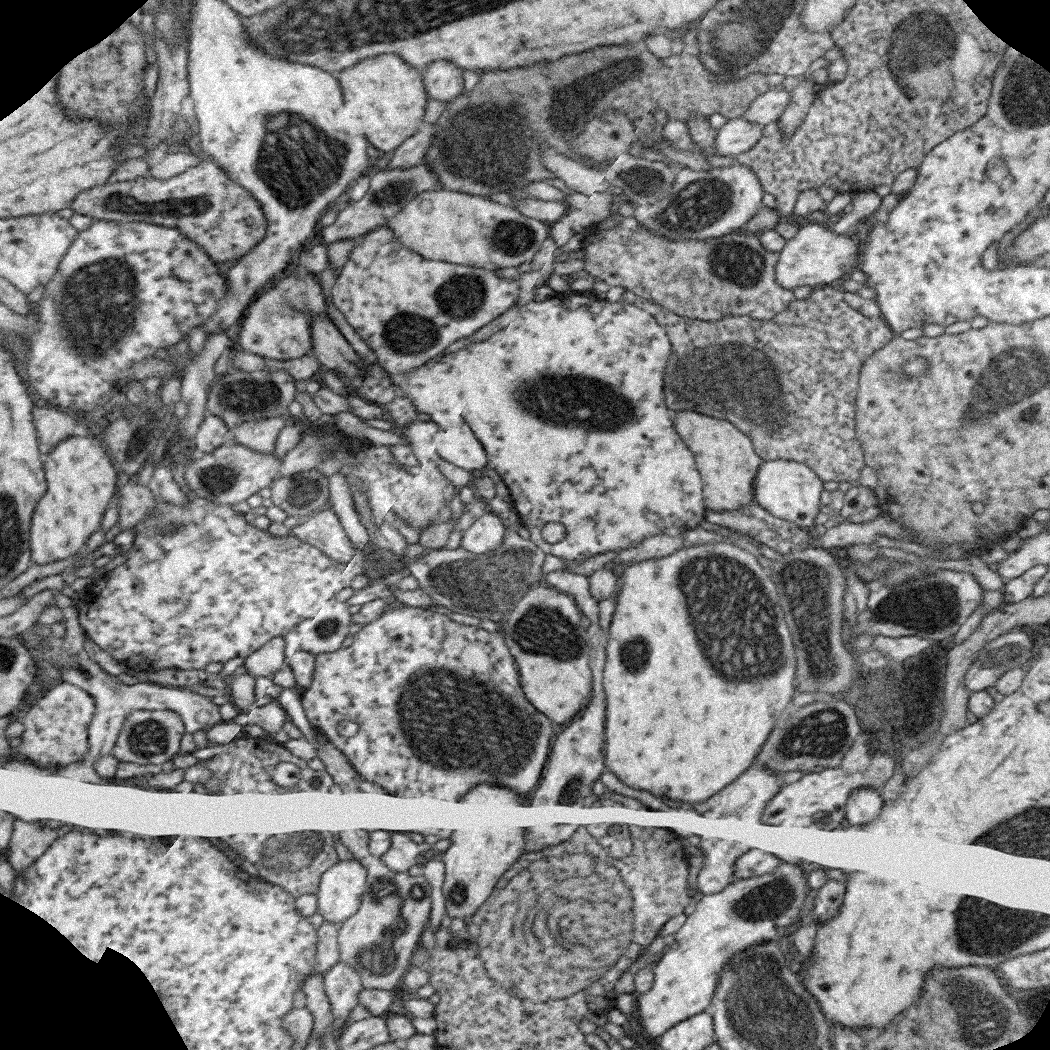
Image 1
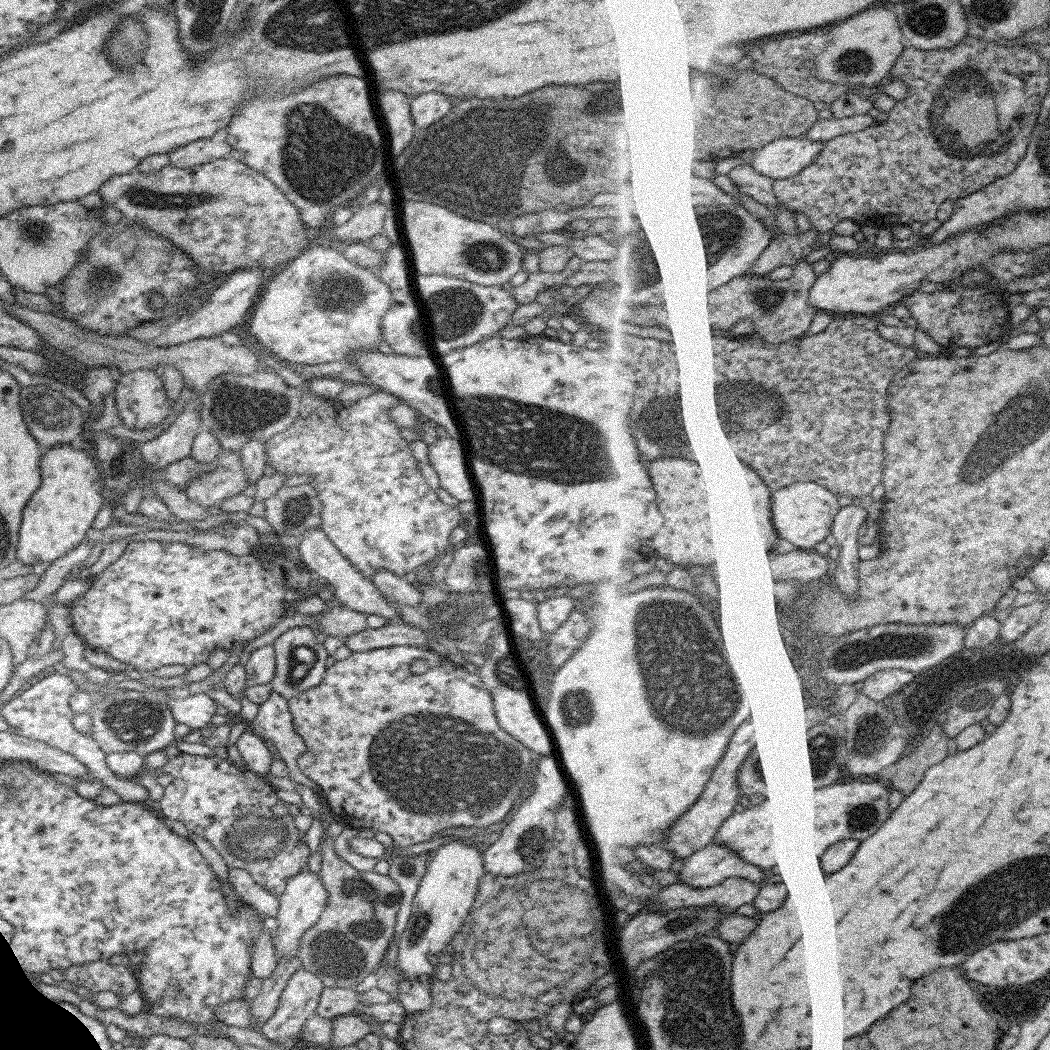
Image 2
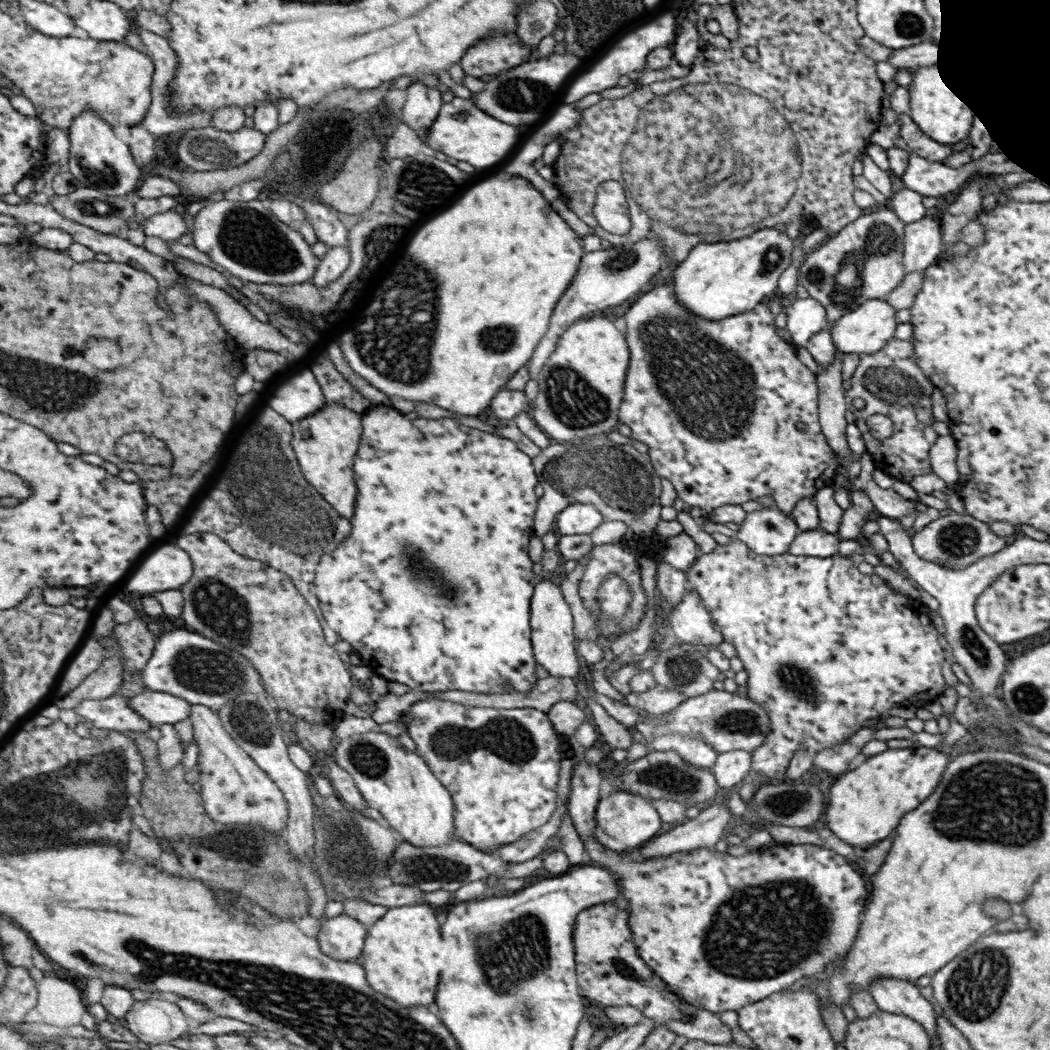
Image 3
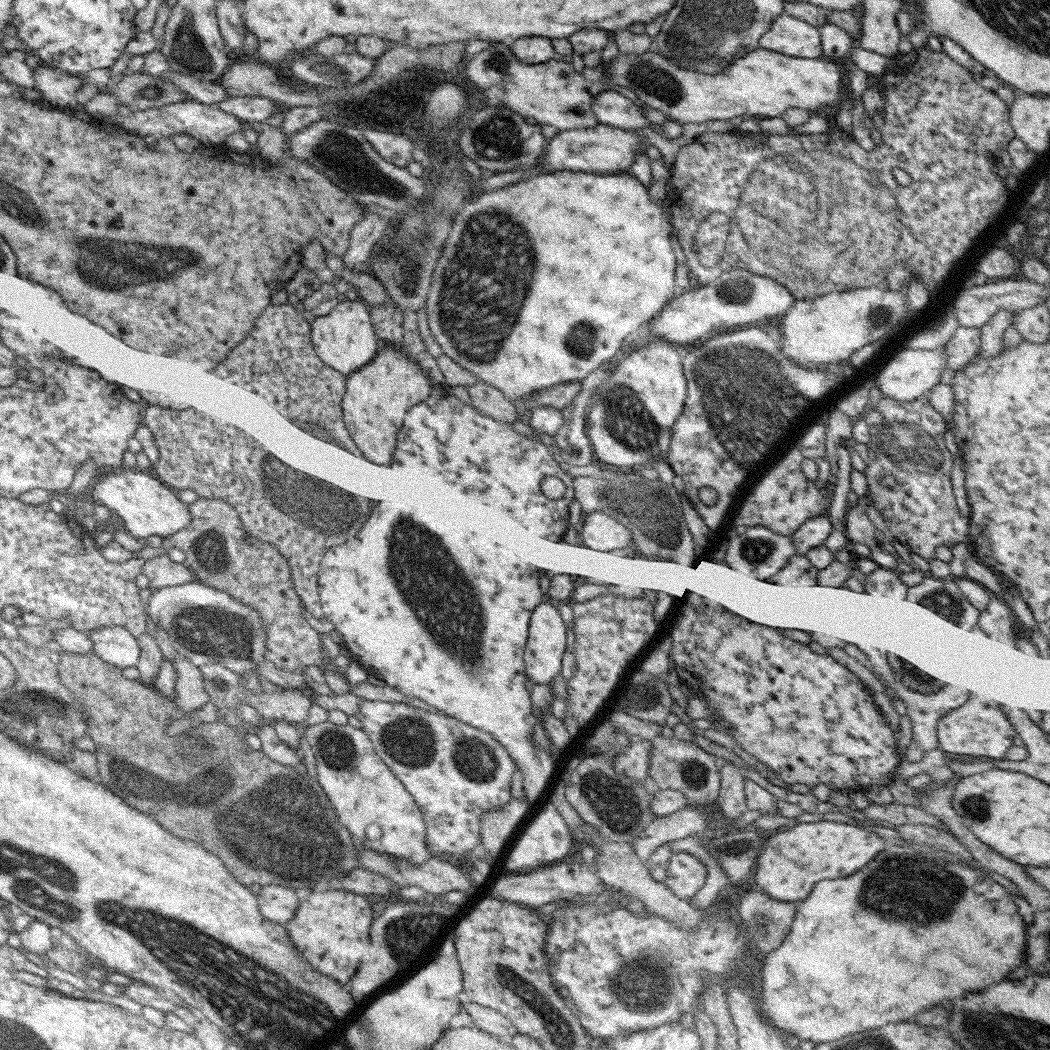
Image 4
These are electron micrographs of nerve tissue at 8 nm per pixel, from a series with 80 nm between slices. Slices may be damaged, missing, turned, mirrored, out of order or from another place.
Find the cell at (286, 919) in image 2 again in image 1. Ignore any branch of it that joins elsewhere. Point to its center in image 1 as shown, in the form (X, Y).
(339, 891)

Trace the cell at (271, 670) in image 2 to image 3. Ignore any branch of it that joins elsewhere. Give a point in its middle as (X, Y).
(815, 543)

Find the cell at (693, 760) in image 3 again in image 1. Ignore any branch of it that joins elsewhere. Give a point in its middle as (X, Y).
(261, 435)

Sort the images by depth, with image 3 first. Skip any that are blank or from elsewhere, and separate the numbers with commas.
3, 1, 4, 2

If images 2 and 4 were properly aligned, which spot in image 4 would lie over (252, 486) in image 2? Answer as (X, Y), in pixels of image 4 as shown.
(667, 738)

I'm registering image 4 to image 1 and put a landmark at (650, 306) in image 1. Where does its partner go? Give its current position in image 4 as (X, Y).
(309, 593)

